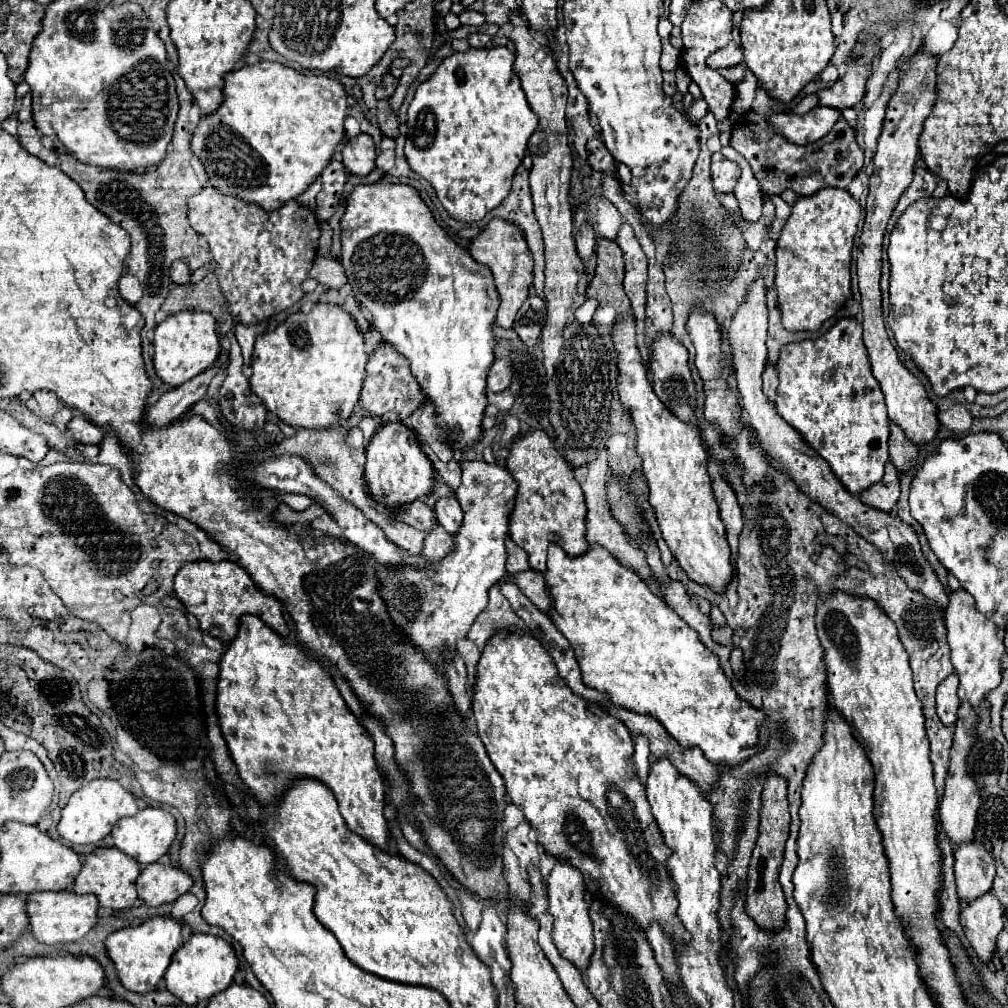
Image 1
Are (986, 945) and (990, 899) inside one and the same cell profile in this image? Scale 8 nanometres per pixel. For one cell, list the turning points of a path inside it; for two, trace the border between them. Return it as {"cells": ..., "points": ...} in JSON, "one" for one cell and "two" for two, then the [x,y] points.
{"cells":"one","points":[[983,922]]}

